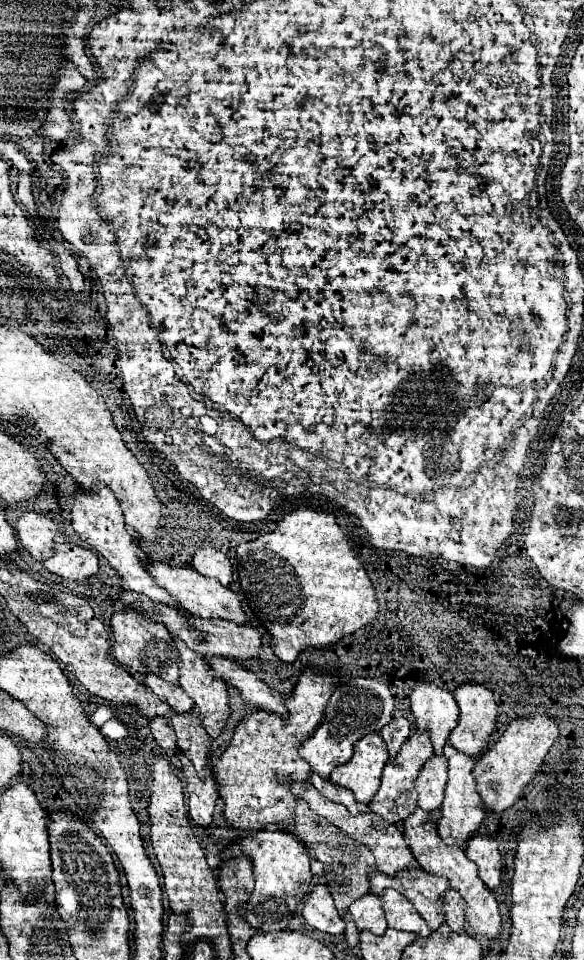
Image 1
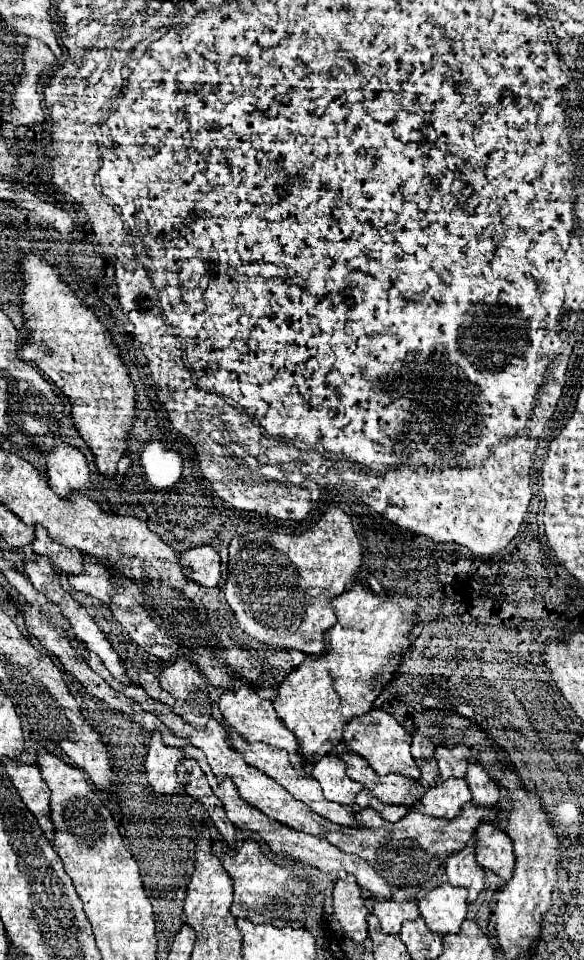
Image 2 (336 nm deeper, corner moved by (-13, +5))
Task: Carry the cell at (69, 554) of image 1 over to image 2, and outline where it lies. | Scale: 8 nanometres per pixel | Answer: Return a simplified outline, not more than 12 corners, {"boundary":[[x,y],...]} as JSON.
{"boundary":[[35,527],[31,543],[37,555],[47,557],[65,575],[81,573],[83,557],[53,541],[45,527]]}

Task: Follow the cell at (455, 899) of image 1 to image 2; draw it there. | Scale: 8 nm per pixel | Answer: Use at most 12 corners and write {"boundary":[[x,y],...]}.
{"boundary":[[443,883],[419,901],[433,933],[459,933],[467,891]]}

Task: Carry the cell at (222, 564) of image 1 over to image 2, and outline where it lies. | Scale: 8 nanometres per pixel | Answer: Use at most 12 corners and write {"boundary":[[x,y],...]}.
{"boundary":[[203,545],[179,555],[185,577],[203,587],[221,579],[215,547]]}

